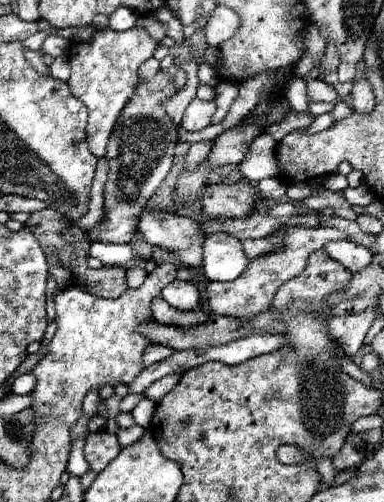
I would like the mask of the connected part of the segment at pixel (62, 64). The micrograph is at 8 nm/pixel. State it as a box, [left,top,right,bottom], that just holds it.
[50,58,70,82]

